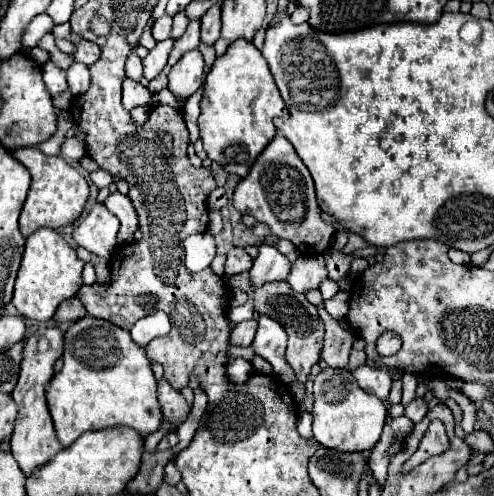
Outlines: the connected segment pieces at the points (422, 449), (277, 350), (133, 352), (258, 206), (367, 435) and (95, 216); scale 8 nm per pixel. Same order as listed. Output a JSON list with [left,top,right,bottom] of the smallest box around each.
[[403,420,449,472],[251,316,293,384],[47,316,163,446],[233,134,335,256],[313,368,387,452],[73,204,119,258]]

